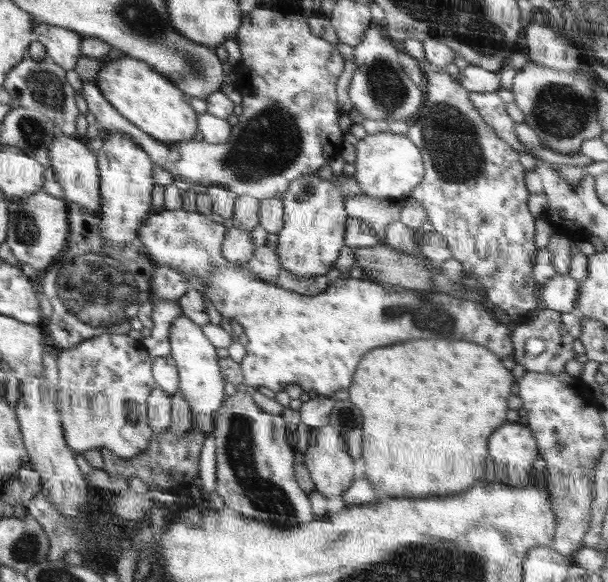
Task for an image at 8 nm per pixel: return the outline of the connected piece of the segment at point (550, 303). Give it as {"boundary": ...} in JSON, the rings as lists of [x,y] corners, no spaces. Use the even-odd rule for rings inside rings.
{"boundary":[[[558,273],[542,289],[543,306],[560,312],[576,312],[577,298],[579,297],[580,282],[574,280],[568,274]]]}

